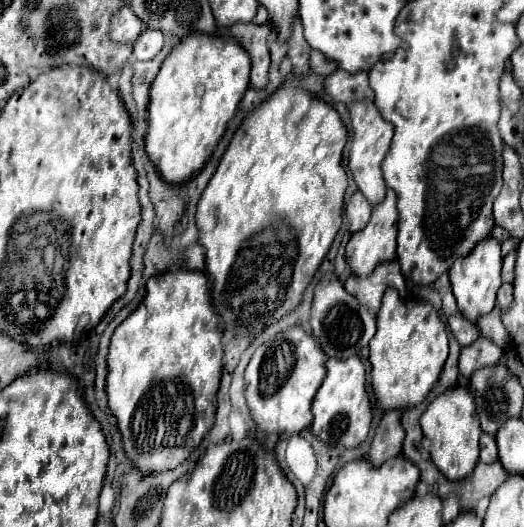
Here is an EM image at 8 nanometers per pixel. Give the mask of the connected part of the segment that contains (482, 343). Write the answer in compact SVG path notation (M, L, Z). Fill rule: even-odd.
M478 336L472 344L462 346L460 350L460 374L470 378L470 374L474 370L478 370L478 366L488 366L488 364L500 364L500 356L502 356L502 348L496 346L492 340L488 340L486 336Z

